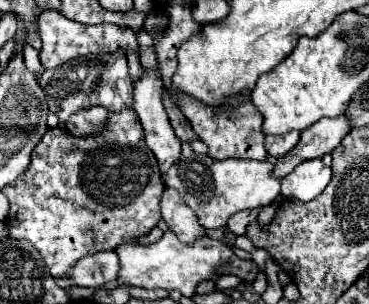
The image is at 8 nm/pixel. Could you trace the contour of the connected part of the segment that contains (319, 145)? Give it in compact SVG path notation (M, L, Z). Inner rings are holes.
M344 116L322 118L322 122L316 122L314 126L310 126L310 130L302 132L300 142L298 146L294 146L294 150L278 158L278 162L274 164L272 176L282 178L290 174L300 162L322 158L324 154L332 152L348 132L350 132L348 118Z

